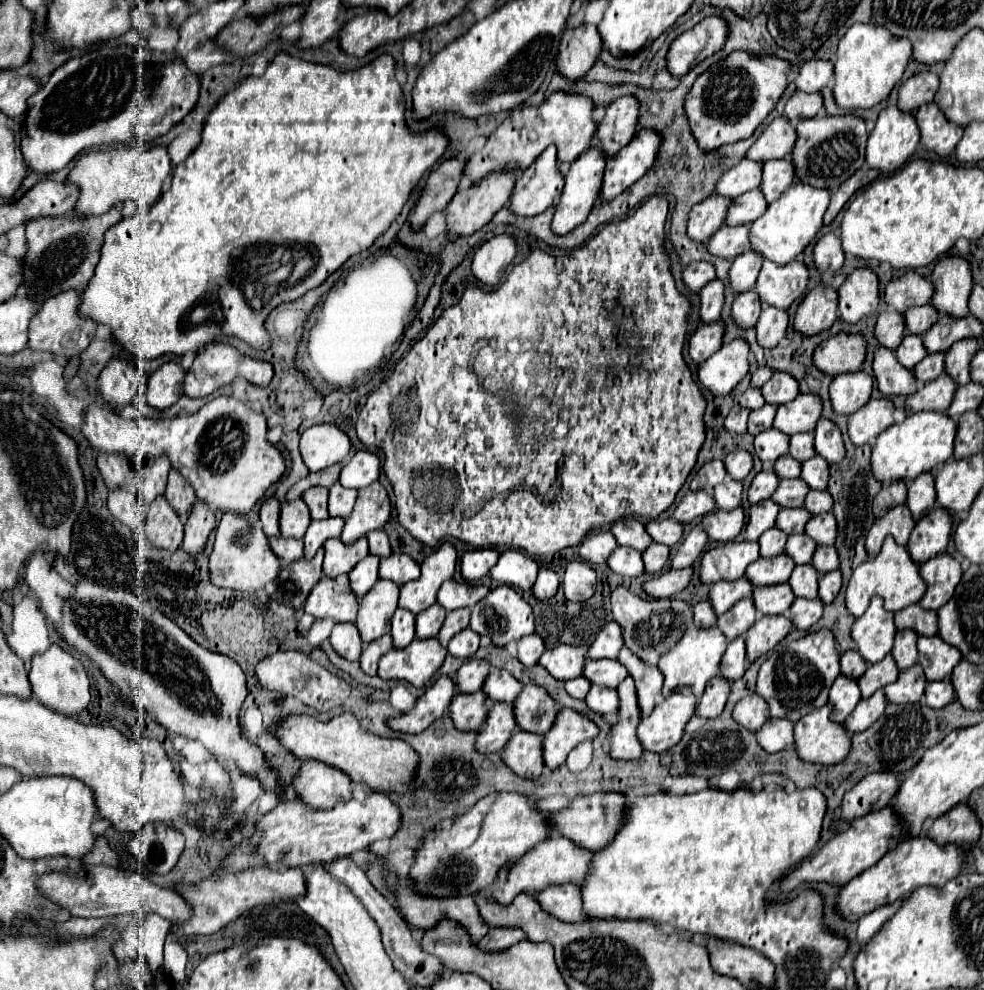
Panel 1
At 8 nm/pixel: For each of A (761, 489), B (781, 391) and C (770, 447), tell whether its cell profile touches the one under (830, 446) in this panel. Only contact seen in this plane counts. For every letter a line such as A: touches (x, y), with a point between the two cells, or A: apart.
A: apart
B: apart
C: apart

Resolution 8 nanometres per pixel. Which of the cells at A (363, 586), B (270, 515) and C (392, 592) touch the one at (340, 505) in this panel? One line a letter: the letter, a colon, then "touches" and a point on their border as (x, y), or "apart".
A: apart
B: apart
C: apart

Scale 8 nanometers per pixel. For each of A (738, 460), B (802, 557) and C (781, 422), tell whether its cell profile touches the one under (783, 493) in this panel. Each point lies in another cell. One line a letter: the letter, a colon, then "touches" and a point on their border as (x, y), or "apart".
A: apart
B: apart
C: apart

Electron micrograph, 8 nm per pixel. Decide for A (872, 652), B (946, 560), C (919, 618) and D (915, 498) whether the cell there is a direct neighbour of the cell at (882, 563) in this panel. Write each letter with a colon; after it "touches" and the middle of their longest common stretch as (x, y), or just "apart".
A: touches (869, 604)
B: touches (924, 582)
C: touches (906, 606)
D: apart

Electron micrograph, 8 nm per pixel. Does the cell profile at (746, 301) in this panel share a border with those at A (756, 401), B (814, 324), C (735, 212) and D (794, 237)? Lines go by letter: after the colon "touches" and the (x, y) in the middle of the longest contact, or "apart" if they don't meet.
A: apart
B: apart
C: apart
D: apart

